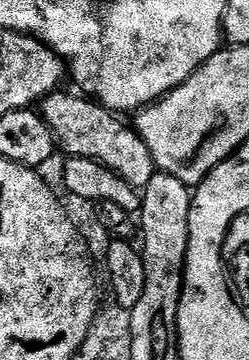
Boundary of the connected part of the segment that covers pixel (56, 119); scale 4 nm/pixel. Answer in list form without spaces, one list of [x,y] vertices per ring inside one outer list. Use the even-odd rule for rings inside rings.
[[[59,90],[40,101],[42,121],[52,130],[57,147],[67,157],[92,158],[124,178],[128,186],[144,190],[148,182],[152,182],[156,171],[152,150],[148,150],[144,138],[140,138],[127,121],[125,124],[121,115],[85,95],[77,95]]]

